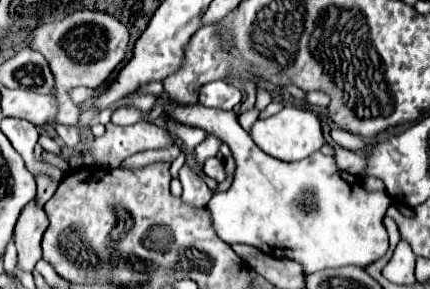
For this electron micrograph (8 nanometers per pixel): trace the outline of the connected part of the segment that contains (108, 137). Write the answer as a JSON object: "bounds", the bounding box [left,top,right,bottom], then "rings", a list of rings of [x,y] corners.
{"bounds":[90,120,172,168],"rings":[[[142,120],[132,126],[116,126],[106,124],[106,134],[100,138],[94,138],[90,144],[90,152],[94,156],[96,166],[108,166],[118,168],[128,156],[152,150],[152,148],[164,148],[172,142],[160,126],[144,124]]]}

